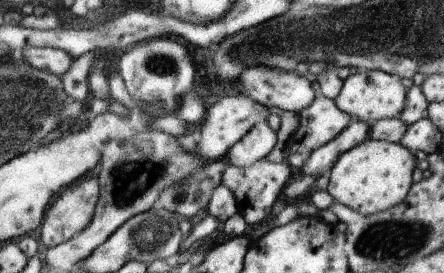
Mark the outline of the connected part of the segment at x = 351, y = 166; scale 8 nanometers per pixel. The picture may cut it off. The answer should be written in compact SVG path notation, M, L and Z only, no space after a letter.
M368 137L340 156L331 170L327 190L335 202L340 202L361 215L370 216L404 202L414 182L412 172L417 162L415 155L402 144Z

